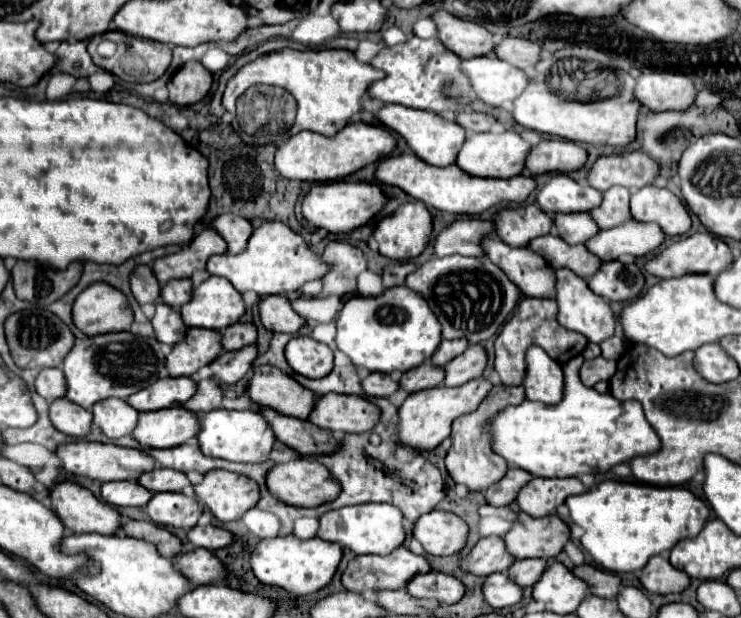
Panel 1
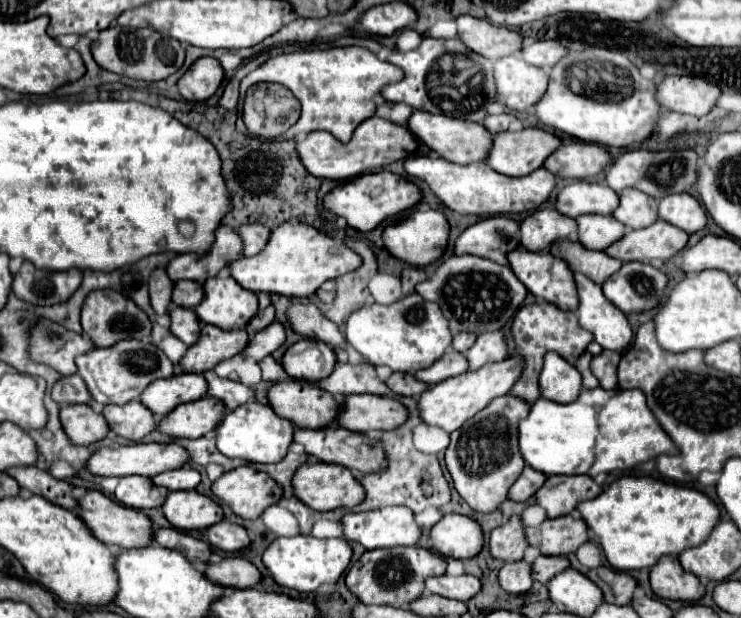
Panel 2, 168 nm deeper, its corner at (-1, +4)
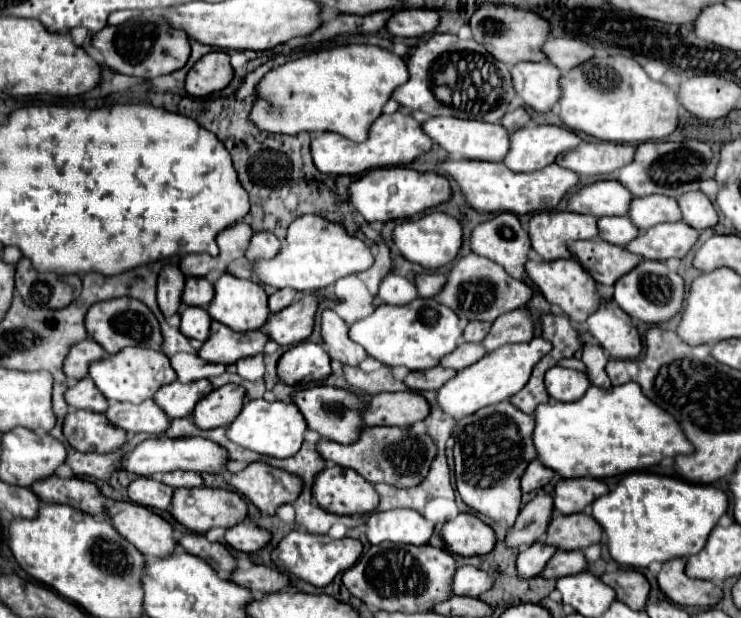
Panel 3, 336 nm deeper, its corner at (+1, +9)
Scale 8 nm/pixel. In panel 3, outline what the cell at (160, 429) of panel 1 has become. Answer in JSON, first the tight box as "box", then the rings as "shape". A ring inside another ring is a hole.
{"box":[192,383,246,429],"shape":[[[228,383],[220,389],[214,389],[210,395],[206,395],[194,409],[192,417],[198,427],[214,429],[214,427],[226,427],[230,421],[238,417],[246,401],[246,391],[240,385]]]}

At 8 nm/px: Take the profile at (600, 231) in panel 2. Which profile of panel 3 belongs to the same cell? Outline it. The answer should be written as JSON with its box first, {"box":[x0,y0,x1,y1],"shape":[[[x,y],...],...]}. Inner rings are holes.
{"box":[598,217,640,245],"shape":[[[600,217],[598,219],[600,239],[612,245],[628,245],[640,235],[640,229],[628,217]]]}

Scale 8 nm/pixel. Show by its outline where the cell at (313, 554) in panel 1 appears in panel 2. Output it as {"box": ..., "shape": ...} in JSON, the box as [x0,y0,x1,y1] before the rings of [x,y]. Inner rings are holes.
{"box":[262,536,352,592],"shape":[[[290,536],[276,538],[262,554],[262,562],[276,584],[298,590],[298,592],[314,592],[320,584],[334,584],[340,574],[348,568],[352,558],[352,548],[344,538],[326,538],[318,540],[314,536]]]}

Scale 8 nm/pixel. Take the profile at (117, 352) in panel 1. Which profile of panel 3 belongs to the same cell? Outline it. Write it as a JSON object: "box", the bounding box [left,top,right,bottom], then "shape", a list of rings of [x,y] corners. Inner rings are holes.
{"box":[90,347,176,403],"shape":[[[126,347],[118,355],[108,355],[106,359],[90,365],[90,377],[94,379],[96,387],[102,395],[110,401],[128,401],[128,403],[142,403],[152,399],[154,393],[172,381],[176,381],[176,371],[170,365],[170,359],[162,351],[154,349],[140,349],[140,347]]]}

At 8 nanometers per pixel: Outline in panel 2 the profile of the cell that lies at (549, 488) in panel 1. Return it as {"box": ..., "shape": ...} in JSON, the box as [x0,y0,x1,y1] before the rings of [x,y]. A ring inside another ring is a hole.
{"box":[536,476,602,518],"shape":[[[548,476],[544,486],[536,490],[536,504],[542,506],[548,518],[570,514],[580,500],[594,498],[602,492],[590,476]]]}

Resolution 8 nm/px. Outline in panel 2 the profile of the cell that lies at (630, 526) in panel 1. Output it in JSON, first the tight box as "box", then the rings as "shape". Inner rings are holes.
{"box":[576,476,720,570],"shape":[[[622,476],[614,480],[606,490],[602,490],[596,498],[580,502],[576,508],[582,514],[584,522],[588,524],[590,532],[598,538],[598,544],[602,546],[604,556],[614,570],[650,568],[664,554],[678,556],[684,548],[702,544],[720,518],[718,506],[706,494],[692,488],[678,486],[674,482],[656,480],[650,476]]]}

